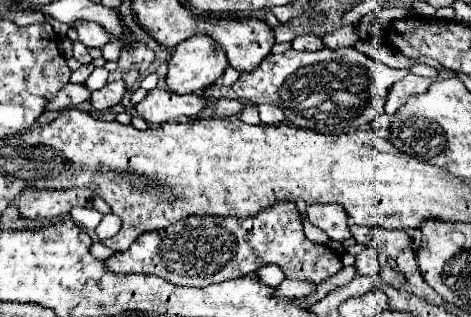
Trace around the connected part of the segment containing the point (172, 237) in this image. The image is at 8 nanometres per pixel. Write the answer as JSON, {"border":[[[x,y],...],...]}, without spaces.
{"border":[[[279,202],[251,218],[231,216],[189,216],[169,228],[145,232],[125,252],[117,252],[105,266],[111,272],[157,274],[177,286],[209,286],[239,278],[263,264],[277,264],[287,278],[323,282],[339,272],[337,254],[325,246],[305,238],[299,212],[293,202]]]}

